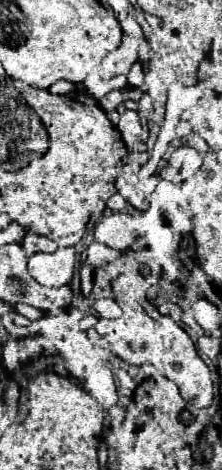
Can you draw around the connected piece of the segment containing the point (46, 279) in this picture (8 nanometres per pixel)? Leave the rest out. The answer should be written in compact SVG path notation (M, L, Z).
M57 248L57 252L35 252L27 262L31 278L43 286L63 286L73 278L73 248Z

